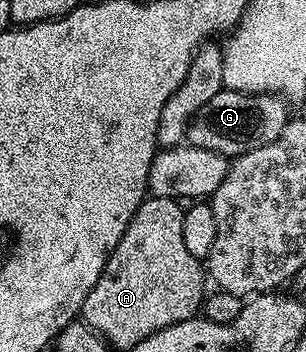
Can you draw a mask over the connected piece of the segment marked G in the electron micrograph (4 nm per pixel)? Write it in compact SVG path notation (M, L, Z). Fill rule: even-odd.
M220 91L210 102L195 112L189 122L187 143L202 150L214 150L218 154L235 158L266 142L274 142L290 119L289 101L279 94L270 92L229 92Z

